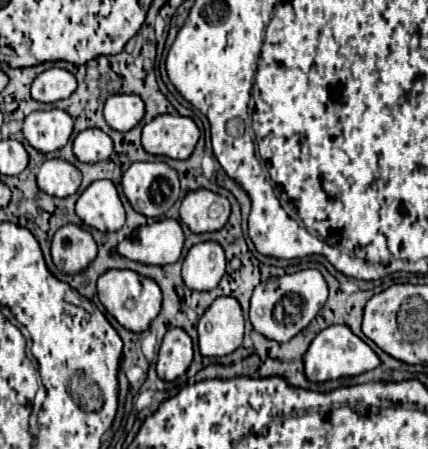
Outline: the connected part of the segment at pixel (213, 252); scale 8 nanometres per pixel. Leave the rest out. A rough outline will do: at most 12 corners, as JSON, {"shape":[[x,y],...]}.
{"shape":[[193,245],[183,261],[183,281],[211,291],[225,275],[221,245]]}

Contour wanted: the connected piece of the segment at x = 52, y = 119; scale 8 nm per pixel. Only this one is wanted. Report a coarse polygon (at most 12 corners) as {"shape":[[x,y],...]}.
{"shape":[[63,109],[23,121],[27,143],[41,153],[65,147],[73,119]]}

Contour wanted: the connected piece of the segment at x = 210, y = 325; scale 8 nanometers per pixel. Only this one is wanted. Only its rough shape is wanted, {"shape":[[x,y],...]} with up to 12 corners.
{"shape":[[219,297],[199,319],[199,353],[223,357],[241,341],[241,307]]}

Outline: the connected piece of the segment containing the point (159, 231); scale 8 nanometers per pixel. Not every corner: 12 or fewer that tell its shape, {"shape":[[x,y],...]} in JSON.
{"shape":[[175,219],[139,227],[119,243],[121,255],[145,265],[181,257]]}

